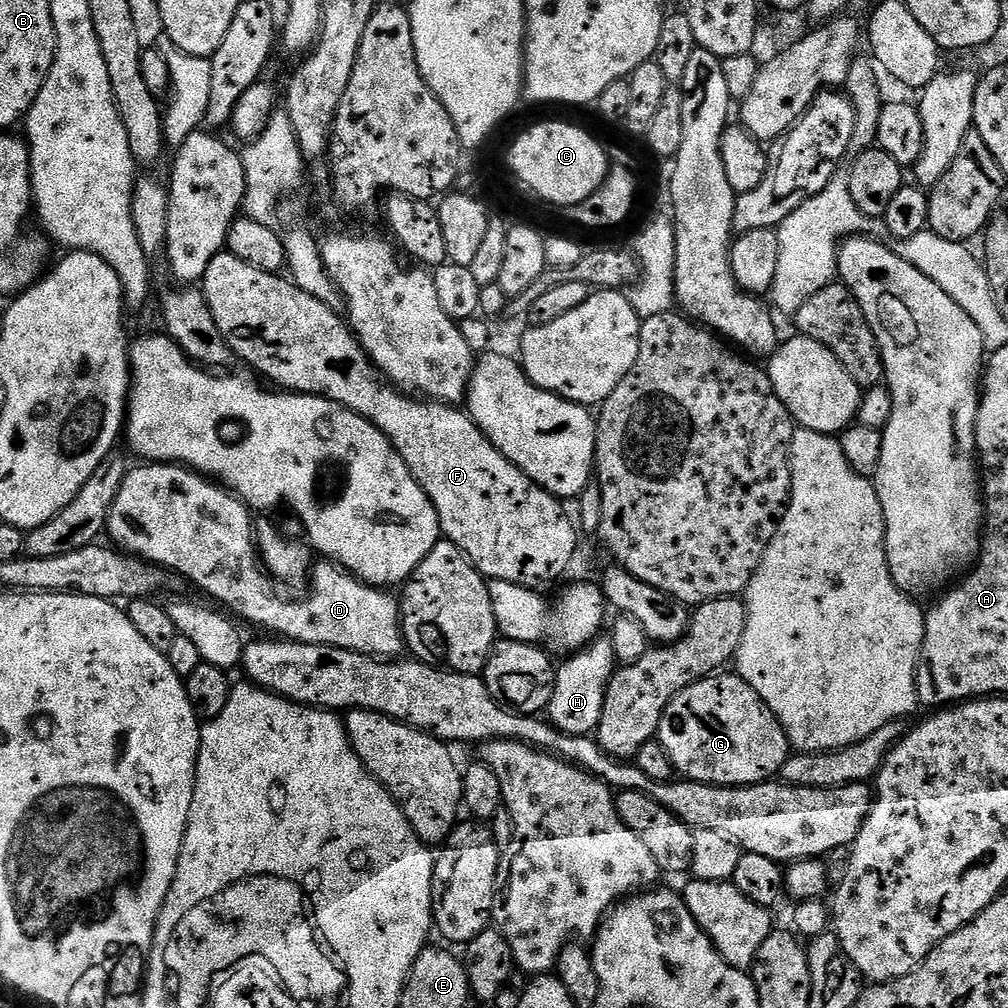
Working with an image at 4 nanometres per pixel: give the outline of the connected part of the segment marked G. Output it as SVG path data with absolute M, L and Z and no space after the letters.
M713 674L705 676L704 679L691 684L689 688L683 688L679 694L672 699L666 706L666 710L660 718L660 729L658 731L658 743L664 747L664 753L667 754L673 769L683 779L691 780L697 784L718 784L721 786L747 786L749 784L762 784L771 781L773 777L780 771L780 767L786 762L786 758L790 754L790 745L788 735L782 730L782 726L778 722L778 718L774 718L774 714L766 706L766 702L762 702L762 698L758 698L755 690L747 684L747 682L738 674L732 676L720 676L724 674Z

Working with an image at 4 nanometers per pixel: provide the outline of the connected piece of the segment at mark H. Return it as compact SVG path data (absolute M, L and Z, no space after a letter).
M597 638L571 653L564 665L556 668L556 681L546 709L547 719L566 736L592 736L602 718L604 695L618 661L611 639Z

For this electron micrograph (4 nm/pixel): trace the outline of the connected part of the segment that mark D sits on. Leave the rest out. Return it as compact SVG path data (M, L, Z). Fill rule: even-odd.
M148 462L140 467L144 468L133 467L129 471L108 515L106 532L107 535L112 535L111 543L117 549L147 560L149 564L158 564L161 568L184 577L189 585L197 584L202 591L209 592L217 600L217 605L225 604L220 606L227 609L233 617L241 621L244 619L248 624L257 624L268 631L265 633L275 634L285 641L329 644L377 658L396 658L401 655L405 643L400 630L400 605L397 597L388 593L391 591L363 583L352 573L331 562L320 562L310 573L308 593L305 594L304 601L295 604L292 600L283 600L276 593L277 585L260 563L256 551L254 516L244 501L209 477L179 464Z

